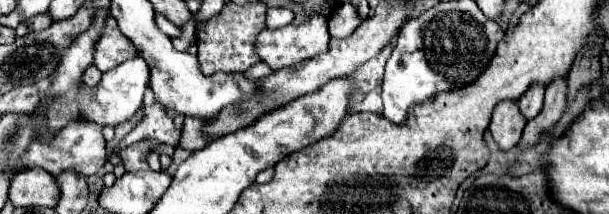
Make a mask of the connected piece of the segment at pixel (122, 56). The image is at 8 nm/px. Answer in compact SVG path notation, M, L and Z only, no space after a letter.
M109 16L105 20L103 36L97 42L97 46L95 46L95 66L101 72L107 72L107 70L119 66L125 60L135 58L135 56L131 56L131 52L133 52L131 40L121 34L115 18Z

